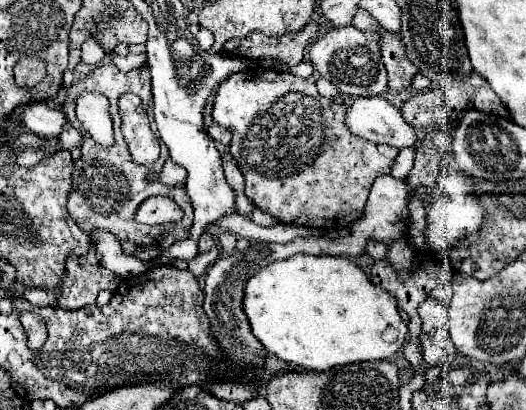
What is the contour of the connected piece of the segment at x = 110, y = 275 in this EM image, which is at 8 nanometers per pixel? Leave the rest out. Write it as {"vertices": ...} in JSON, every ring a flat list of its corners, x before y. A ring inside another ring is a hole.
{"vertices":[[69,255,61,291,57,295,57,307,61,305,63,309,81,309,91,305,101,289,115,291,121,281,121,275,105,269,103,265,81,265,77,255]]}

